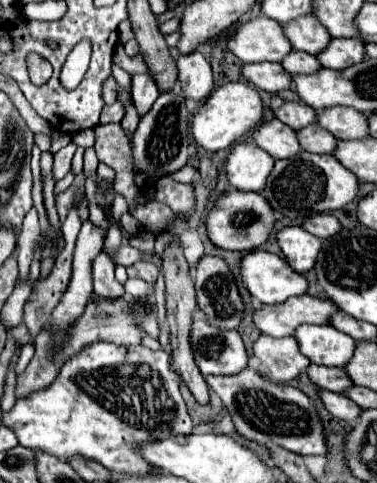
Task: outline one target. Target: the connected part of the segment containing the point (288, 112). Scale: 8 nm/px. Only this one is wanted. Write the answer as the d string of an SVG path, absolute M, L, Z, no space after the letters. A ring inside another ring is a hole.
M283 101L281 107L273 109L273 115L277 119L281 119L285 125L289 125L291 129L299 131L309 123L315 123L315 115L317 111L303 105L303 103L291 103L291 101Z

